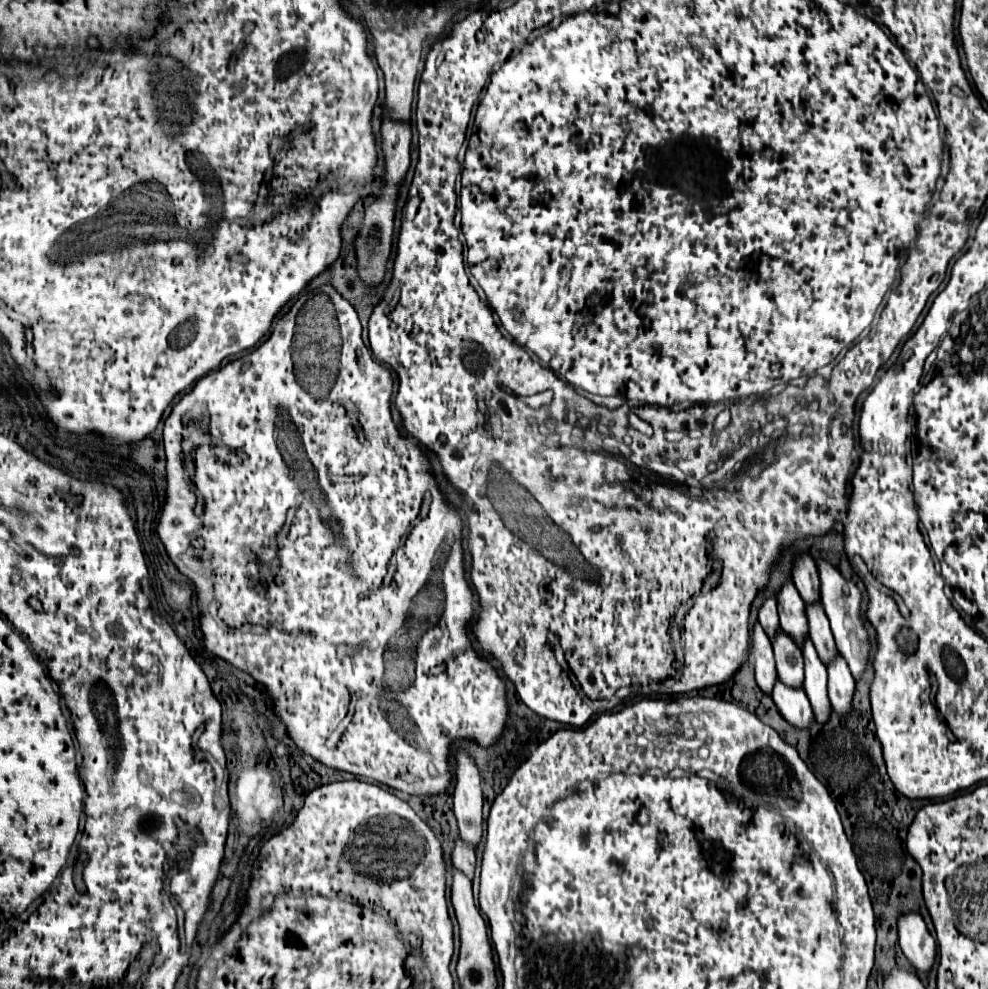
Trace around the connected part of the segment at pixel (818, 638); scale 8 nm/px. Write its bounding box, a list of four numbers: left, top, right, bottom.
[806,602,836,662]

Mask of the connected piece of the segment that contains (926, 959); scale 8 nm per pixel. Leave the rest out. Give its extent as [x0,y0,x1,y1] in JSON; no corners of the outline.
[898,912,936,970]

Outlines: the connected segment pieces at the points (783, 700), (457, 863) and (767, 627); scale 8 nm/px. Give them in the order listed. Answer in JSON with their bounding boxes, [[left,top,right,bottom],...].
[[772,680,814,726],[452,836,476,878],[758,596,778,638]]

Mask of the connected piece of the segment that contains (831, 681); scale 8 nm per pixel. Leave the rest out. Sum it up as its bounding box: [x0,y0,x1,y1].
[828,654,854,714]

